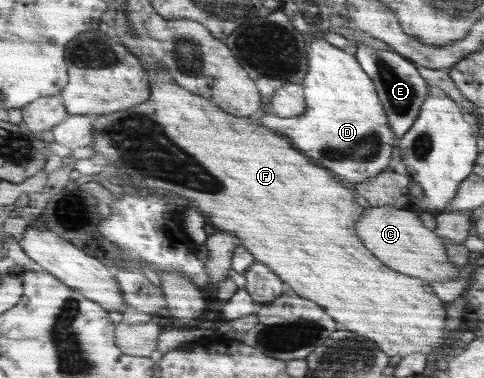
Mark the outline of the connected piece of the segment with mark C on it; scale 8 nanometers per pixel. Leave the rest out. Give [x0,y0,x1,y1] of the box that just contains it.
[355,205,460,282]

